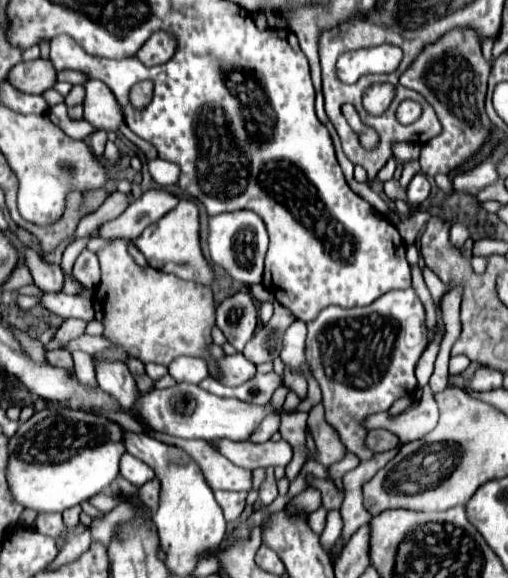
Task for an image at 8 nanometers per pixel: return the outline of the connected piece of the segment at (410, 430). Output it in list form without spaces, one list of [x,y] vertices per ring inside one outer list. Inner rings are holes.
[[[427,385],[423,388],[423,396],[417,406],[407,408],[399,416],[389,416],[387,412],[369,414],[363,422],[363,426],[367,430],[385,428],[385,430],[391,430],[393,434],[397,434],[401,442],[411,442],[411,440],[427,434],[427,430],[433,430],[437,420],[439,420],[439,412],[435,406],[434,395]]]

